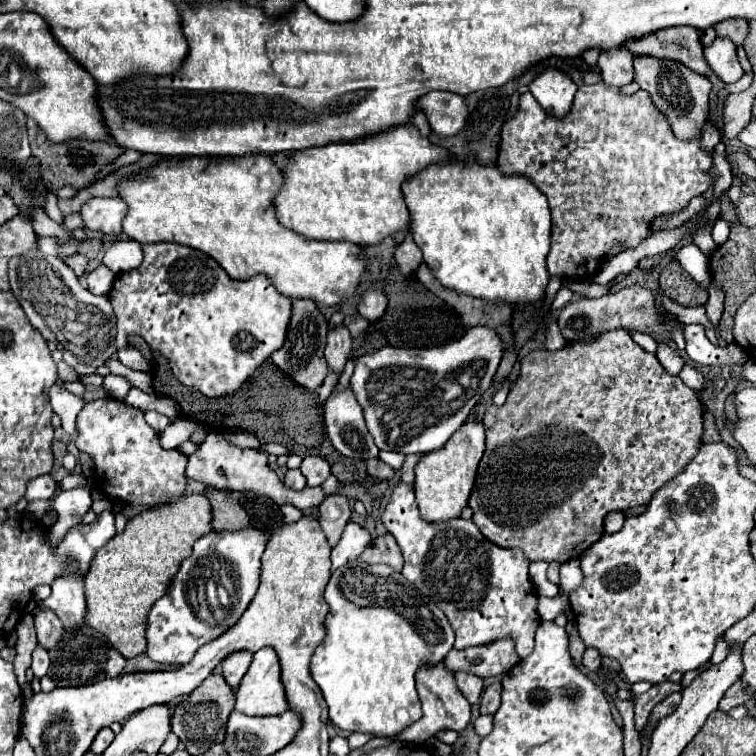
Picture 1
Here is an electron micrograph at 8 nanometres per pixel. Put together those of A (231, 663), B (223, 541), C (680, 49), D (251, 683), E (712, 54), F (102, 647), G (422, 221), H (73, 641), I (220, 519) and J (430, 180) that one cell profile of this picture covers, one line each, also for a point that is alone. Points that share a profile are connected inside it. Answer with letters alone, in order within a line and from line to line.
A
B
C
D
E
F H
G J
I

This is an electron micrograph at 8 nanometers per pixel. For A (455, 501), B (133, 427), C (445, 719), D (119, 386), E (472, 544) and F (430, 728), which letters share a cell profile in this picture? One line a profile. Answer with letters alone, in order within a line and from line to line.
A
B
C F
D
E

